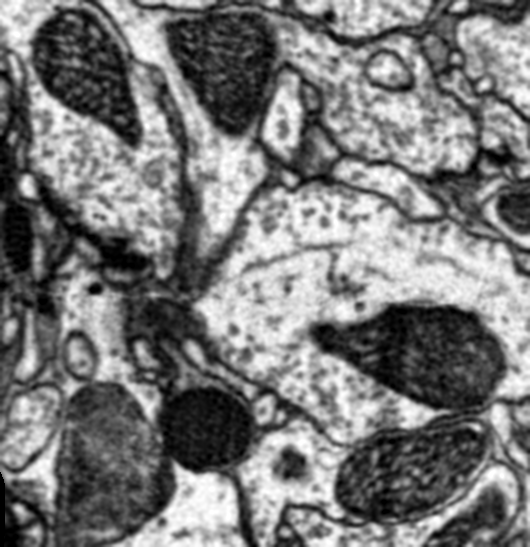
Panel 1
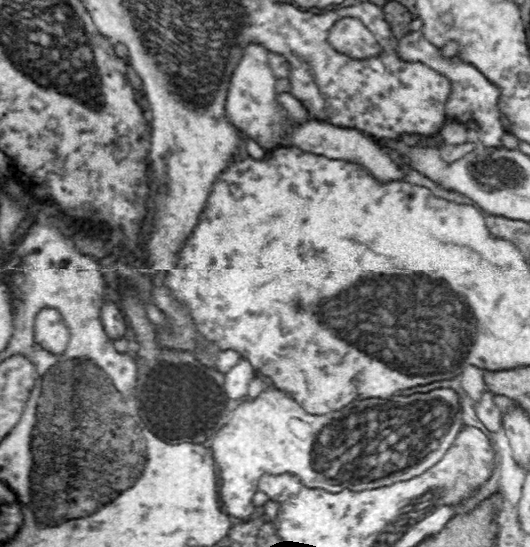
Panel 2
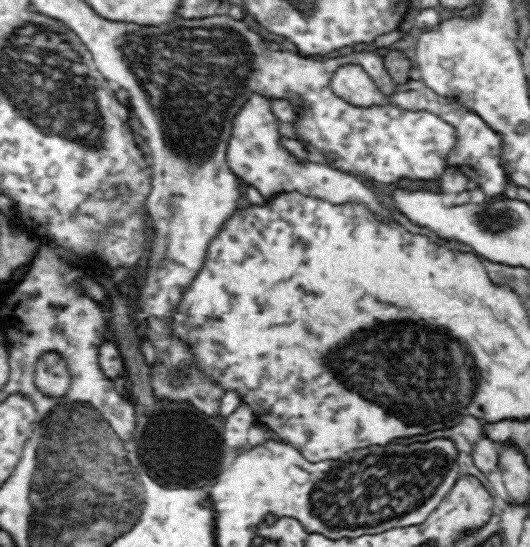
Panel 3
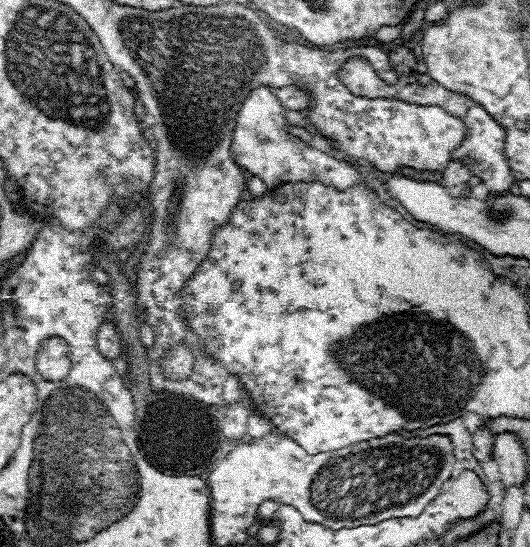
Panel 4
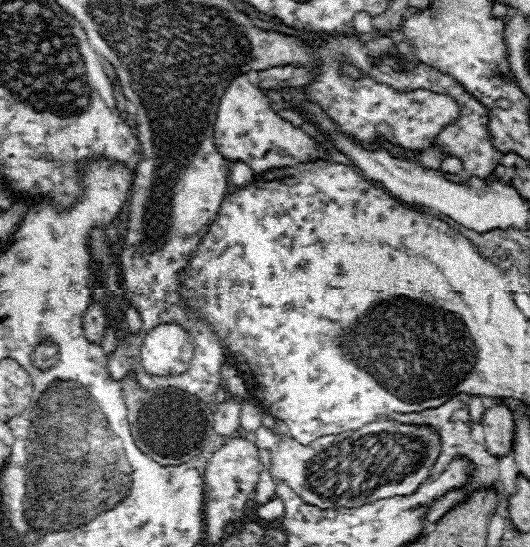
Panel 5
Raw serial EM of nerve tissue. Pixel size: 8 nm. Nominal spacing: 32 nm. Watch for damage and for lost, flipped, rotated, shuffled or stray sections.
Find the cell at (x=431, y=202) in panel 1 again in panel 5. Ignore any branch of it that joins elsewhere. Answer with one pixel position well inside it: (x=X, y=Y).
(x=246, y=129)

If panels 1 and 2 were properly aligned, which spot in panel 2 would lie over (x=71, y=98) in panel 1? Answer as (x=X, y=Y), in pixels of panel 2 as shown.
(x=37, y=73)

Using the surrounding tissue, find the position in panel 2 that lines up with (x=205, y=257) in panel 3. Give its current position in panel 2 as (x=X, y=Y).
(x=204, y=212)

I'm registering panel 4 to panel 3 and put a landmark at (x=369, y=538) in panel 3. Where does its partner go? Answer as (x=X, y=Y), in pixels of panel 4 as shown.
(x=366, y=529)

